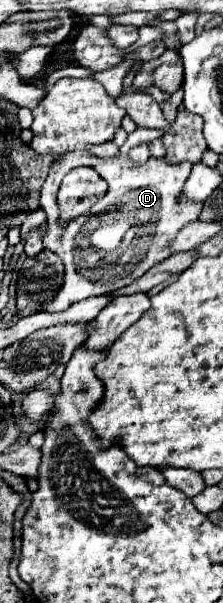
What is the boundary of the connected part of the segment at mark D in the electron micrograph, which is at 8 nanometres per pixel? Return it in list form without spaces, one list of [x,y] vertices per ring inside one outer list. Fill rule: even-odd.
[[[85,152],[59,154],[41,188],[40,203],[49,222],[49,232],[43,238],[43,246],[63,260],[65,280],[61,292],[57,292],[57,296],[45,304],[43,310],[63,312],[71,304],[81,302],[89,296],[125,288],[143,276],[149,268],[165,260],[169,256],[169,244],[175,234],[187,222],[193,222],[201,212],[201,204],[177,202],[177,196],[189,178],[189,172],[191,164],[167,164],[165,158],[149,158],[141,166],[129,166],[125,156],[103,160]],[[77,166],[95,168],[109,184],[109,190],[87,214],[75,218],[59,230],[57,193],[63,176]]]

